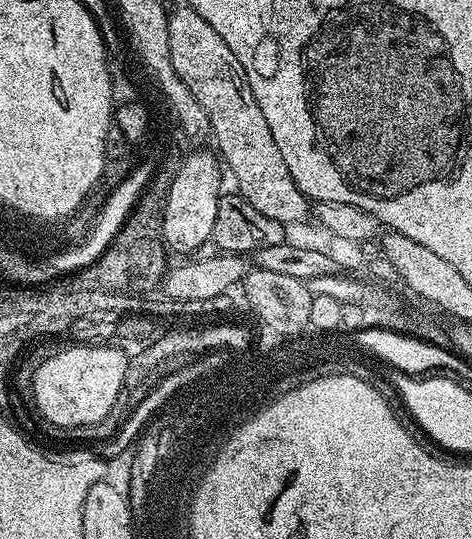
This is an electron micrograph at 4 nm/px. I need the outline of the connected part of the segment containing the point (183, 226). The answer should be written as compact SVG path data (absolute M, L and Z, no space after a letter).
M193 151L185 159L182 175L179 178L174 178L174 187L172 187L171 193L172 202L165 204L163 210L162 235L165 245L173 253L176 251L188 252L184 254L196 254L203 249L200 247L204 243L207 245L211 241L214 230L214 214L218 210L218 202L222 195L222 189L220 189L221 161L211 151L209 151L210 153L195 152Z

